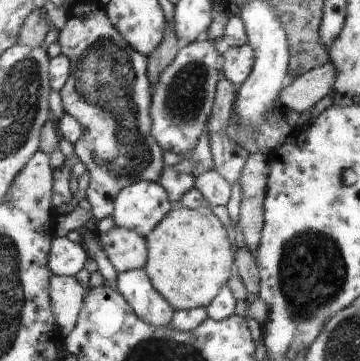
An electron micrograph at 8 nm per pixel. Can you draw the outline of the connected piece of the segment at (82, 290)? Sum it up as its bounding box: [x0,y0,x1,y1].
[49,275,89,336]

